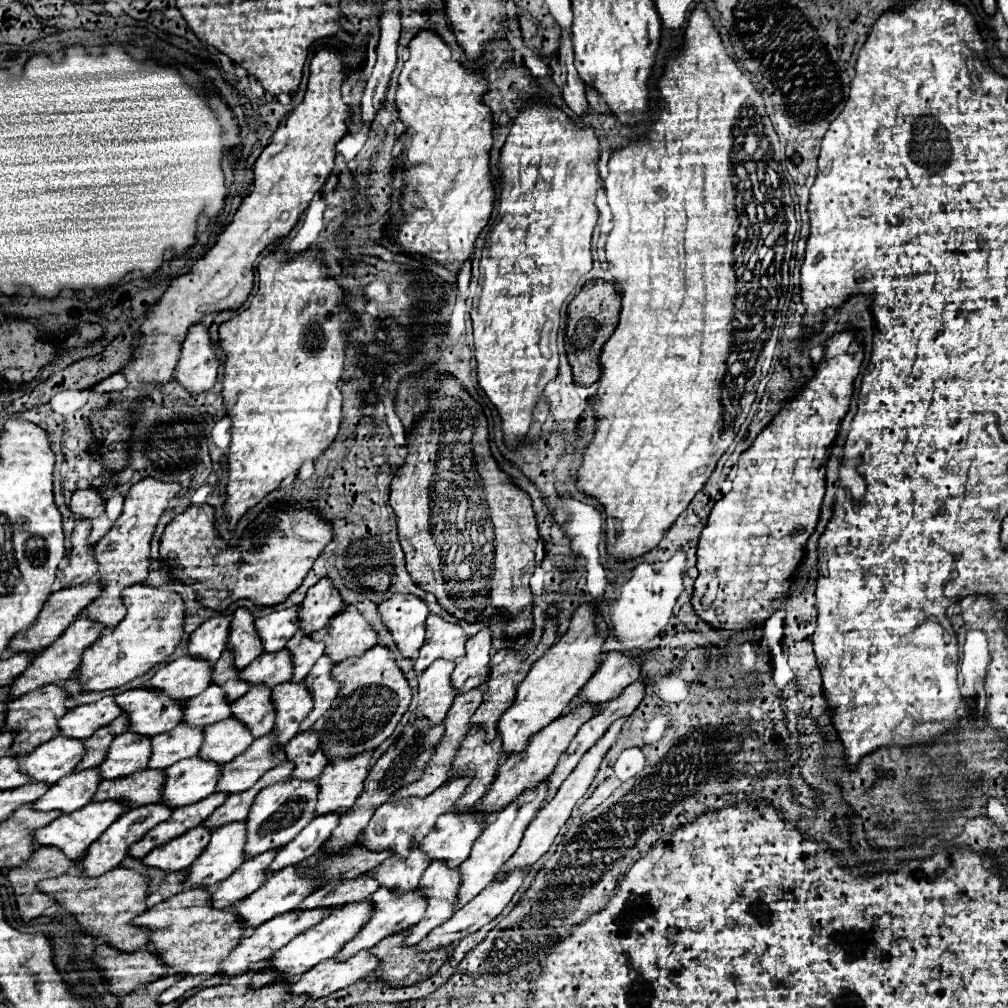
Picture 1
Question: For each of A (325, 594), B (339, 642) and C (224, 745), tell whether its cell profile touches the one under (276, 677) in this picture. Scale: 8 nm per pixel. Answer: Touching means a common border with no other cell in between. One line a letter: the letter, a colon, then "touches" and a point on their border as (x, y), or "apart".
A: apart
B: apart
C: apart

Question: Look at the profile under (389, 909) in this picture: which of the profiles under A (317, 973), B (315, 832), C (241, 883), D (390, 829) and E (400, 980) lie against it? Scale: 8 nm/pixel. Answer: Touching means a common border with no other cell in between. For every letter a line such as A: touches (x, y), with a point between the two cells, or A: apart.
A: touches (351, 955)
B: apart
C: apart
D: apart
E: touches (389, 935)

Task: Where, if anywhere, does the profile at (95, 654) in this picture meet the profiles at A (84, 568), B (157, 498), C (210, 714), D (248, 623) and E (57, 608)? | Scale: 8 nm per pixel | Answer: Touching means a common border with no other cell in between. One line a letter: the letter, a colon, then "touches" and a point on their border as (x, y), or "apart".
A: apart
B: touches (124, 602)
C: apart
D: apart
E: apart

